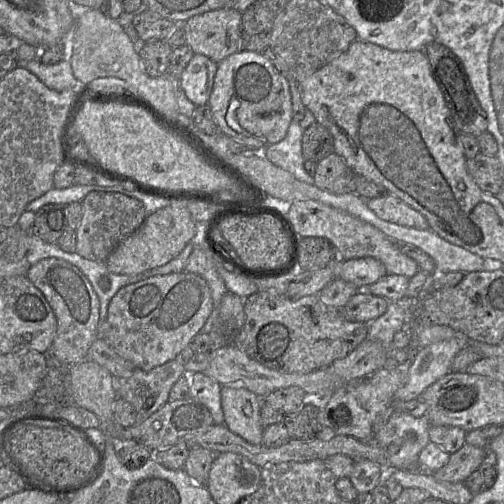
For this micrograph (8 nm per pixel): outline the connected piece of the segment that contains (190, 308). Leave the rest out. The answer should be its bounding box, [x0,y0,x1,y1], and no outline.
[98,272,212,371]

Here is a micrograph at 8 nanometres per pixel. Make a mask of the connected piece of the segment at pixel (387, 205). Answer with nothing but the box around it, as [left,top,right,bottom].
[366,195,429,230]

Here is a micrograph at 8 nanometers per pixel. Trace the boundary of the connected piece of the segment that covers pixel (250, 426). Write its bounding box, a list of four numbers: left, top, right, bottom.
[221,386,265,445]

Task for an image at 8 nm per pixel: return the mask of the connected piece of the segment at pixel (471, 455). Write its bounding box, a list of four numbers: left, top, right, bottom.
[433,444,484,483]

